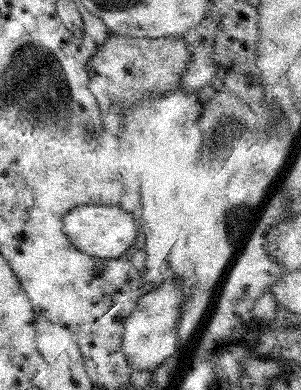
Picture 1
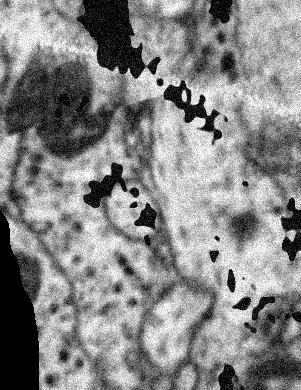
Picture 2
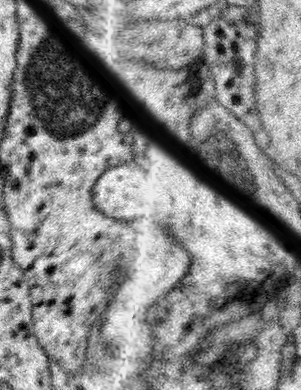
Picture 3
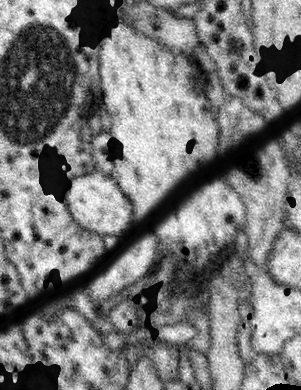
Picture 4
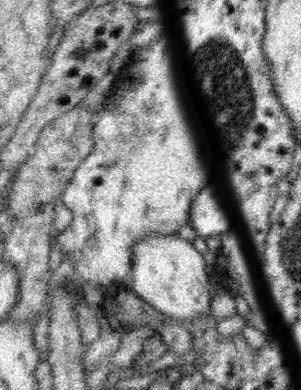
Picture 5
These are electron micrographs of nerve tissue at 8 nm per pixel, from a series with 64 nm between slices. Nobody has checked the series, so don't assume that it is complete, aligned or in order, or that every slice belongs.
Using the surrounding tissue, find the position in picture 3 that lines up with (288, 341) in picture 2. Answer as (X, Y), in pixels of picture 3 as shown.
(279, 310)

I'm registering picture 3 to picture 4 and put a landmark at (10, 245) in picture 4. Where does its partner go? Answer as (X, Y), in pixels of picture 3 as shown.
(20, 250)

